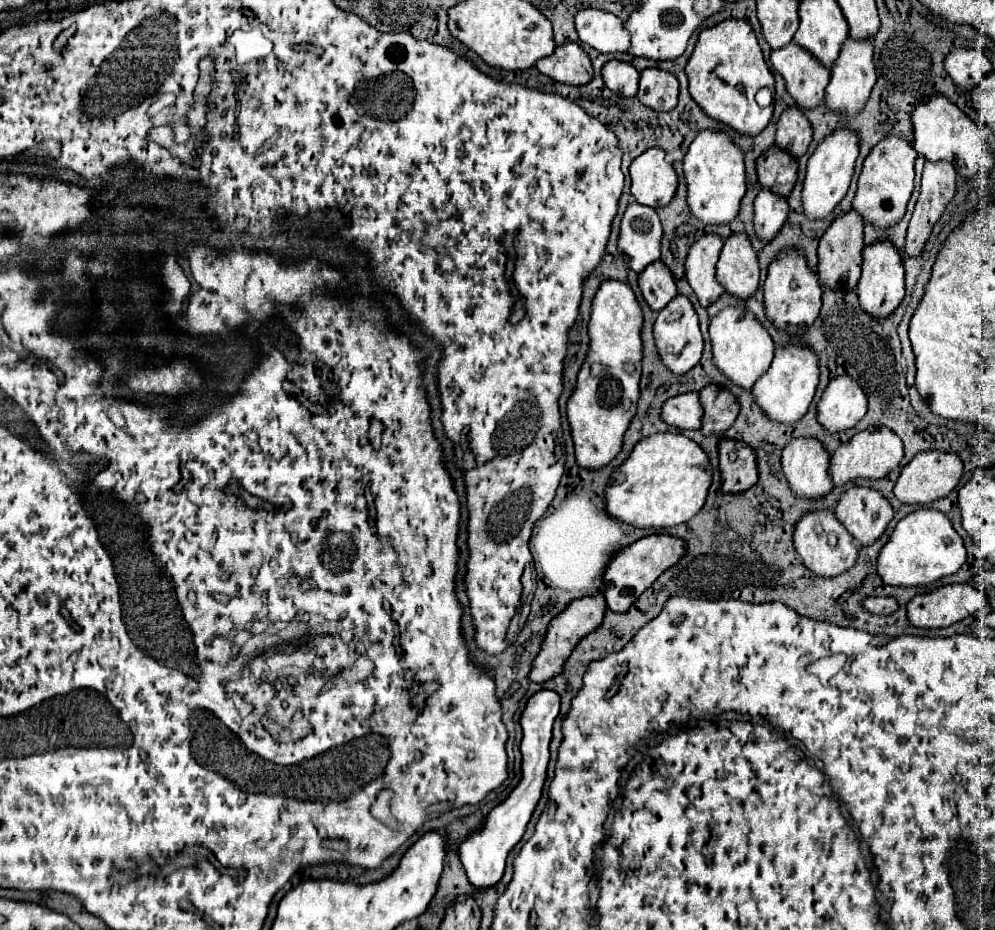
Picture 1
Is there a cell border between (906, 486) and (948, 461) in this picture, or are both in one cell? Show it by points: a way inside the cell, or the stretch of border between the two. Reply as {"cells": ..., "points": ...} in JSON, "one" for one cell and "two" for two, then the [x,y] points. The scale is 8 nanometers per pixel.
{"cells":"one","points":[[927,472]]}

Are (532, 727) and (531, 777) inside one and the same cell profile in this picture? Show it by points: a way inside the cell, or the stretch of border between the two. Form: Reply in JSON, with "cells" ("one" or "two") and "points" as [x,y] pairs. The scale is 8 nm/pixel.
{"cells":"one","points":[[529,734]]}

